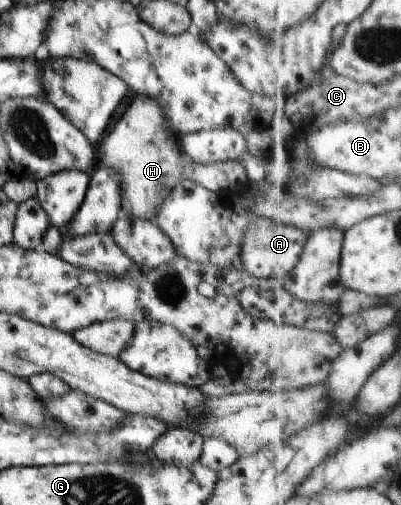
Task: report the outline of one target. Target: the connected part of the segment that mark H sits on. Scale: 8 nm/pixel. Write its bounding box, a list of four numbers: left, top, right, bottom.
[99,96,249,222]

